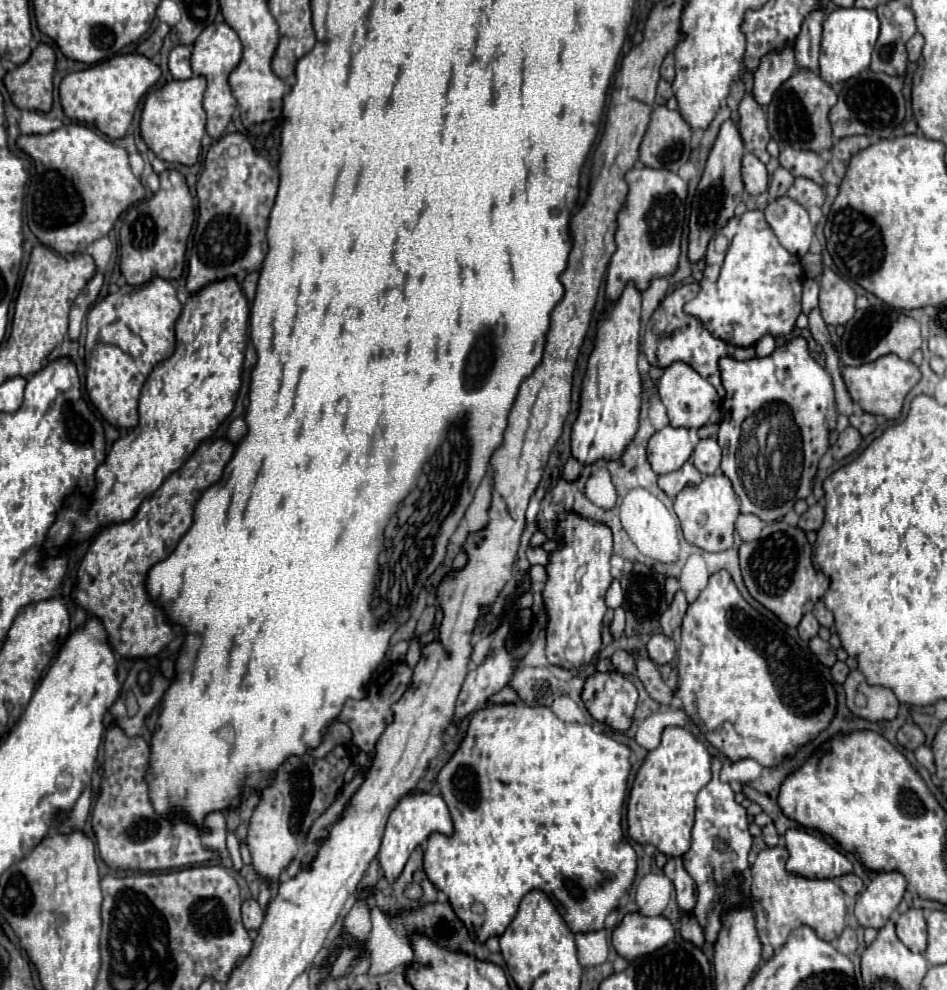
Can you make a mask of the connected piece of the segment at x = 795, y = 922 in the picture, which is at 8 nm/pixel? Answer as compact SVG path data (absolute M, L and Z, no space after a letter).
M765 848L751 866L751 896L761 942L771 944L777 950L785 944L789 932L803 924L813 928L821 940L833 942L845 928L847 908L843 890L833 880L809 880L789 874L785 870L785 858L785 848Z

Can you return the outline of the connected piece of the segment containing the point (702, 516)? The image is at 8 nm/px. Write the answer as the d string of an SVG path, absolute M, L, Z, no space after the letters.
M721 472L705 476L699 484L685 486L675 498L675 514L681 520L685 540L707 552L721 552L733 546L733 526L739 516L739 498L729 478Z

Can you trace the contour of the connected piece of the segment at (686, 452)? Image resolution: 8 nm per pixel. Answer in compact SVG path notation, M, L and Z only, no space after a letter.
M665 426L655 432L647 446L647 456L651 456L651 466L655 474L669 474L679 470L691 456L693 444L689 440L687 428Z

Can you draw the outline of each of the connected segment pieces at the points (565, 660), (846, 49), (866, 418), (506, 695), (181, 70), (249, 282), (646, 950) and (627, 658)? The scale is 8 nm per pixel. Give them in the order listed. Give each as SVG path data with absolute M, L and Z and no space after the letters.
M567 514L559 522L557 530L563 536L563 542L559 550L551 552L549 556L549 578L543 590L545 606L549 612L545 656L553 666L579 668L589 664L603 644L601 626L607 610L605 592L613 580L609 574L613 536L605 524L585 520L577 514Z
M855 6L833 10L823 22L823 40L819 54L821 78L829 84L837 84L857 76L861 70L869 66L871 50L877 42L877 36L879 36L879 20L875 10L855 8Z
M867 412L861 414L861 416L853 414L853 416L849 416L849 420L851 420L851 426L855 426L863 436L869 436L875 430L875 426L877 426L875 416L873 414L867 414Z
M505 686L503 690L499 690L499 692L491 698L491 702L493 702L493 704L515 704L515 702L519 702L519 696L517 696L517 692L515 692L513 688Z
M175 46L171 50L171 54L169 54L169 70L171 70L173 78L187 80L187 78L193 76L189 58L191 58L191 48L189 46Z
M251 272L251 274L247 274L247 276L245 276L245 280L241 282L241 288L243 288L245 296L249 298L249 302L253 302L253 298L255 298L257 280L259 280L259 272Z
M639 912L627 914L613 932L613 948L625 960L651 954L675 938L673 924L665 916L643 916Z
M617 650L611 656L611 662L619 674L633 674L635 672L635 658L627 650Z

